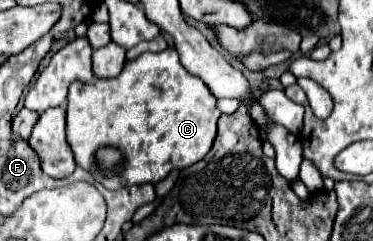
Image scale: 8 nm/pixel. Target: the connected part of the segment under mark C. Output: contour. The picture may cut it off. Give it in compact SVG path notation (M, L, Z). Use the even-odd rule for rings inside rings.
M168 47L160 53L142 53L128 61L118 77L96 83L72 83L68 93L67 141L76 165L90 171L106 189L158 183L174 169L200 161L212 147L220 111L206 83L182 69L178 53ZM98 149L118 149L122 163L108 169L98 163Z

